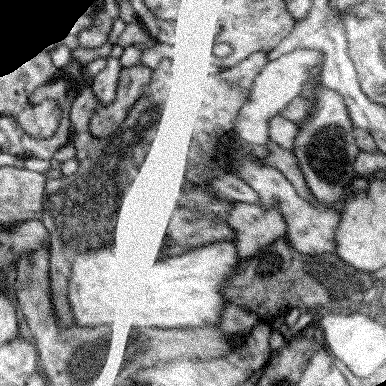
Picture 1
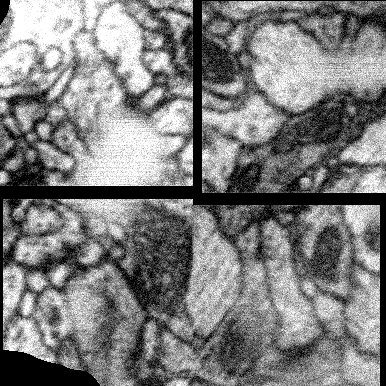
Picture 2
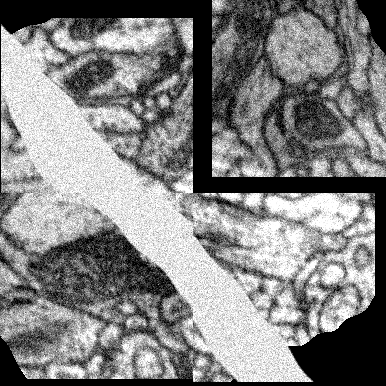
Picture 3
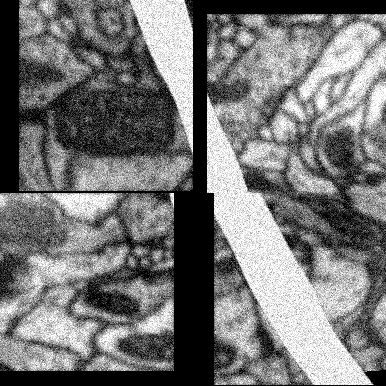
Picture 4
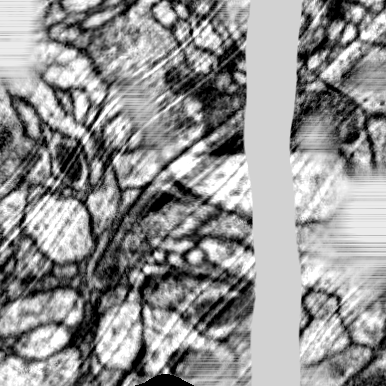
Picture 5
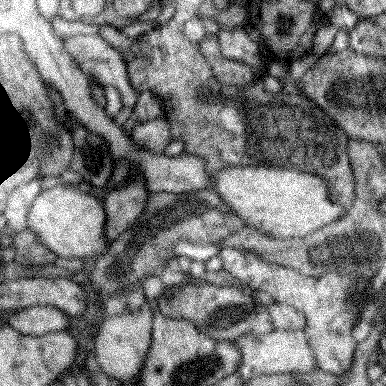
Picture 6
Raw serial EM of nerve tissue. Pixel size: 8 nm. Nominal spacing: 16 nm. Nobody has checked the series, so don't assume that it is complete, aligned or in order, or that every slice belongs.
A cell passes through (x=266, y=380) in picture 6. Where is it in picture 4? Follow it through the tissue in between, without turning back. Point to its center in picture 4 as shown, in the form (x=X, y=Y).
(x=37, y=364)

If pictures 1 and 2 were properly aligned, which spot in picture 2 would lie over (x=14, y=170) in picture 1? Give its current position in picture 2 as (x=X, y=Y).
(x=80, y=280)

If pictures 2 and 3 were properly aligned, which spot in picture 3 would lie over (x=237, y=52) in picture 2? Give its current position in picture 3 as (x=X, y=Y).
(x=319, y=91)

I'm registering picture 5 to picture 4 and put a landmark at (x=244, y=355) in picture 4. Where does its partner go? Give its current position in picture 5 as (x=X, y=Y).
(x=162, y=369)

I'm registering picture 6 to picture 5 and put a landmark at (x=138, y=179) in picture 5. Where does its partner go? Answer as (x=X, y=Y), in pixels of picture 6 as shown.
(x=180, y=185)

